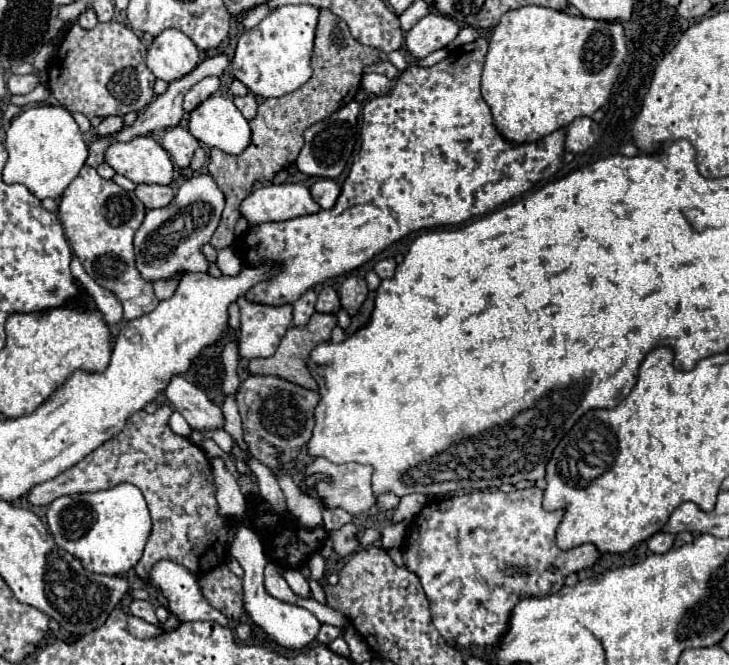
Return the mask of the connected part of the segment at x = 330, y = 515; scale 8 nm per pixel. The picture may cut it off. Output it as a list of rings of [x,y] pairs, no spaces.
[[[319,500],[319,506],[321,506],[321,512],[323,512],[323,522],[325,522],[327,530],[341,528],[343,524],[347,524],[347,522],[351,522],[351,520],[355,518],[353,514],[349,514],[349,512],[343,510],[343,508],[333,508],[333,510],[329,510],[321,500]]]

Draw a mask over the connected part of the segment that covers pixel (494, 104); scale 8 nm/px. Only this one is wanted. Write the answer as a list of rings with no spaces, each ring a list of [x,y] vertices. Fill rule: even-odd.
[[[523,6],[505,12],[491,34],[481,94],[503,138],[515,144],[537,142],[579,116],[593,116],[607,102],[625,58],[627,40],[621,22]]]

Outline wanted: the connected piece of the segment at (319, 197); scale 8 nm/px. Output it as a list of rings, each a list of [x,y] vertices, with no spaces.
[[[323,178],[323,180],[317,180],[317,182],[309,188],[309,192],[311,192],[313,200],[315,200],[321,208],[333,208],[333,206],[335,206],[335,200],[337,200],[337,196],[339,196],[339,192],[341,192],[341,188],[339,188],[333,180]]]

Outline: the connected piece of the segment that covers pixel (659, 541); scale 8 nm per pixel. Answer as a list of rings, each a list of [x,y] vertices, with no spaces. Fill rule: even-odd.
[[[655,534],[655,536],[651,536],[649,540],[647,540],[647,546],[649,546],[649,550],[651,552],[655,552],[655,554],[663,554],[663,552],[667,552],[669,548],[671,548],[671,544],[673,544],[673,534]]]

